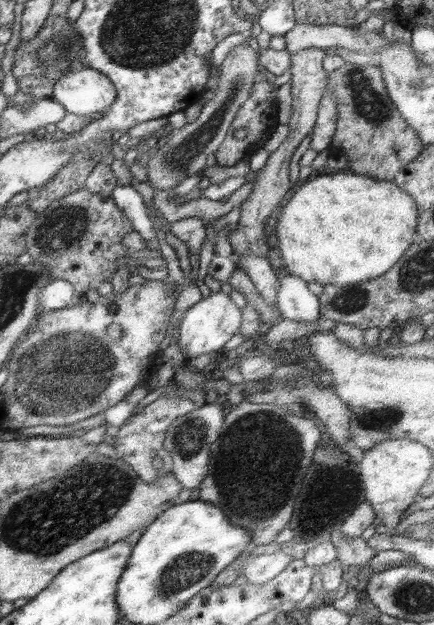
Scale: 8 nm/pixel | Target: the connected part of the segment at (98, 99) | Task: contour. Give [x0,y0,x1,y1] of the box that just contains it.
[52,68,116,117]

